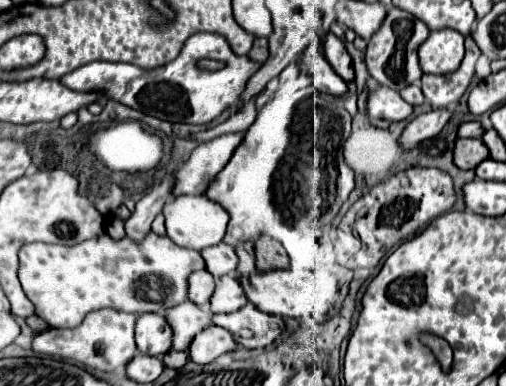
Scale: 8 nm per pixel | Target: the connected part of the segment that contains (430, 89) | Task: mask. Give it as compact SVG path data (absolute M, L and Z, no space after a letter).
M466 36L466 54L458 70L446 74L446 76L430 76L422 74L422 92L432 104L432 108L446 108L448 104L462 98L466 92L472 76L474 76L474 64L480 56L480 48L474 44L470 36Z

